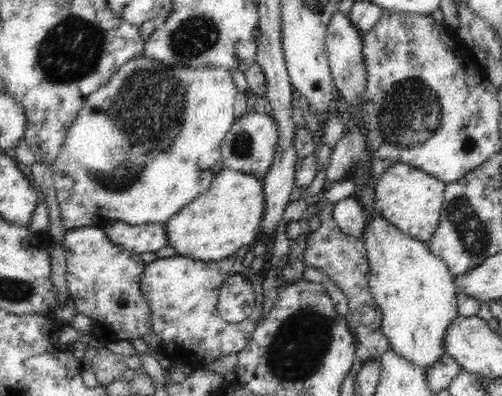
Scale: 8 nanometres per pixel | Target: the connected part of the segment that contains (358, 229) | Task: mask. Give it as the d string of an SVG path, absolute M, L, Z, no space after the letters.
M350 196L336 202L330 208L334 221L344 233L362 239L365 225L371 218L367 207L364 207L356 197Z

